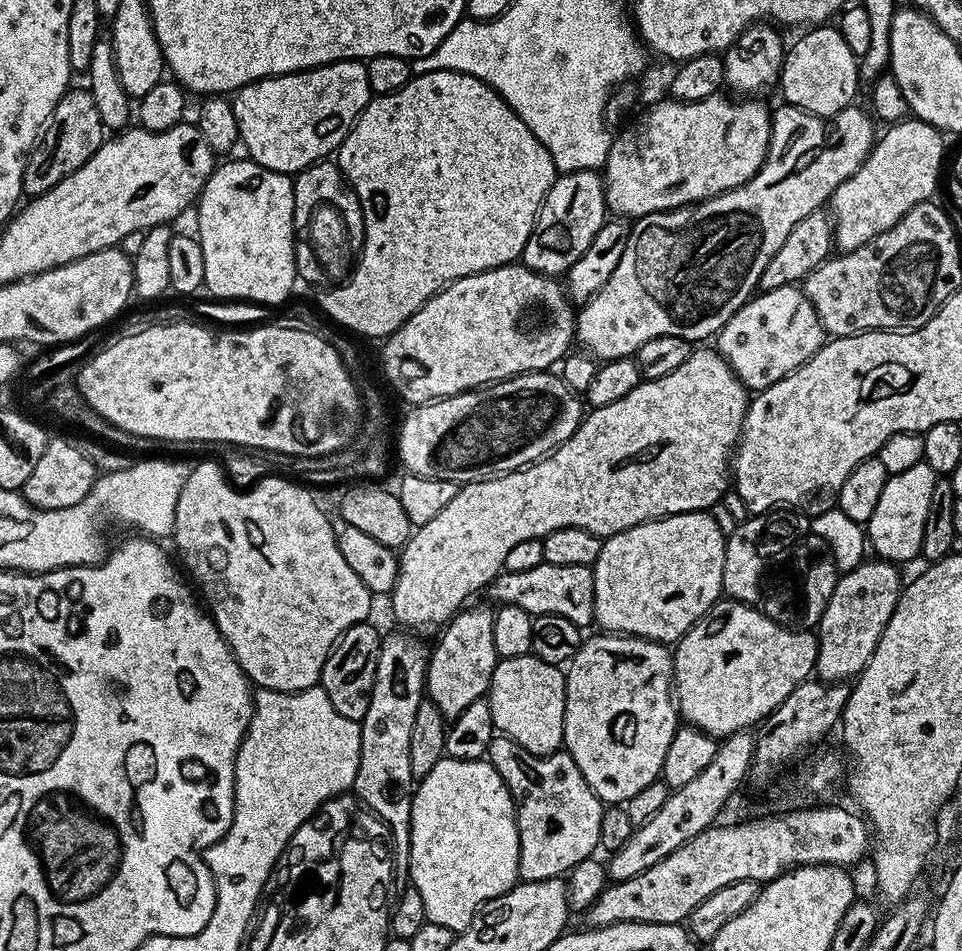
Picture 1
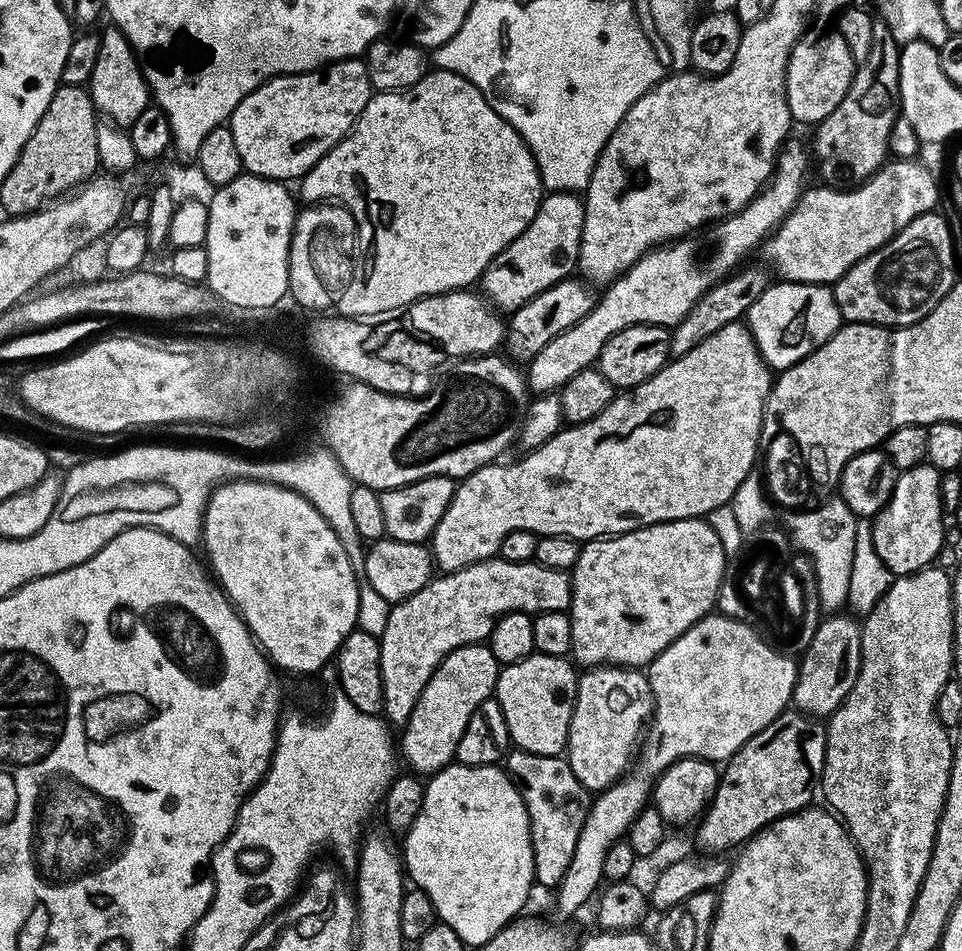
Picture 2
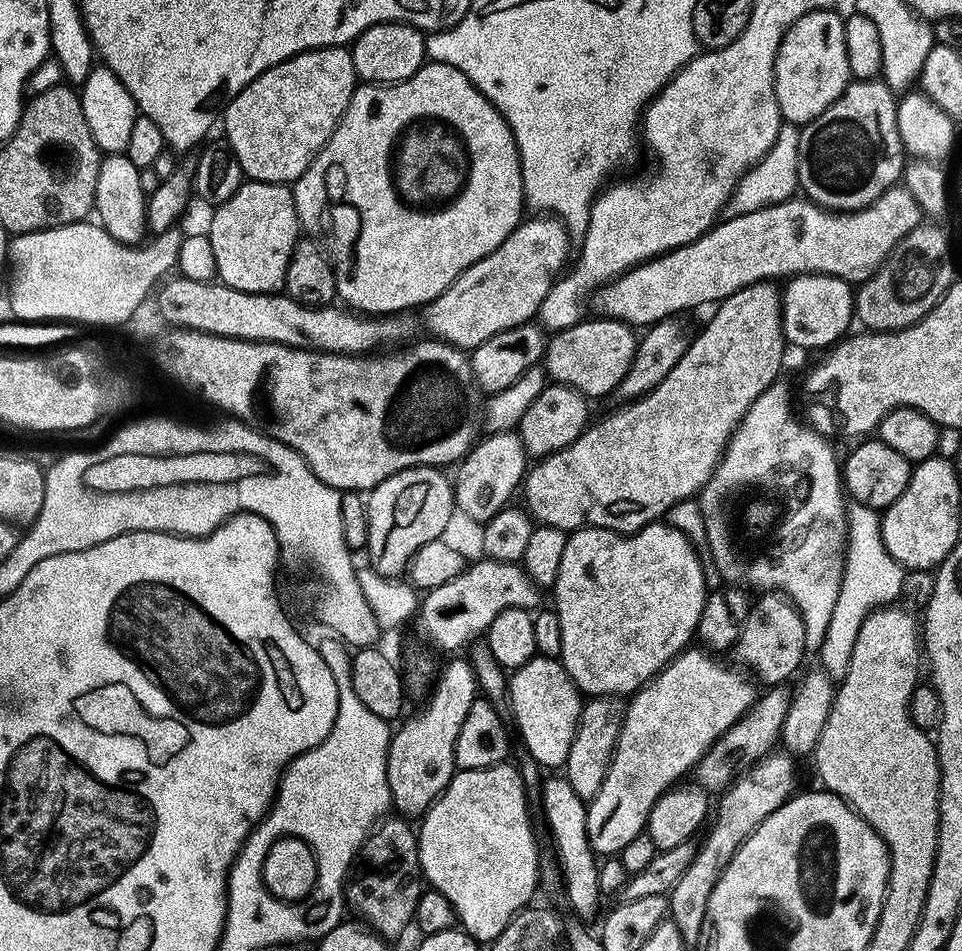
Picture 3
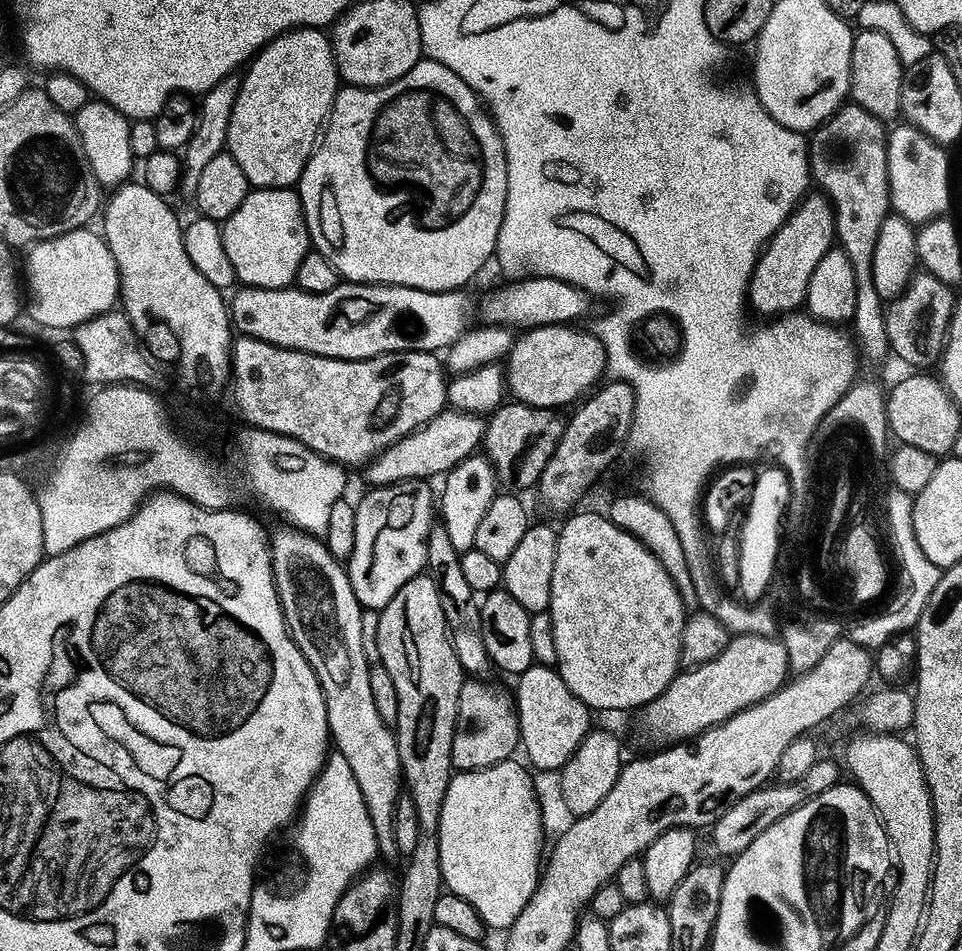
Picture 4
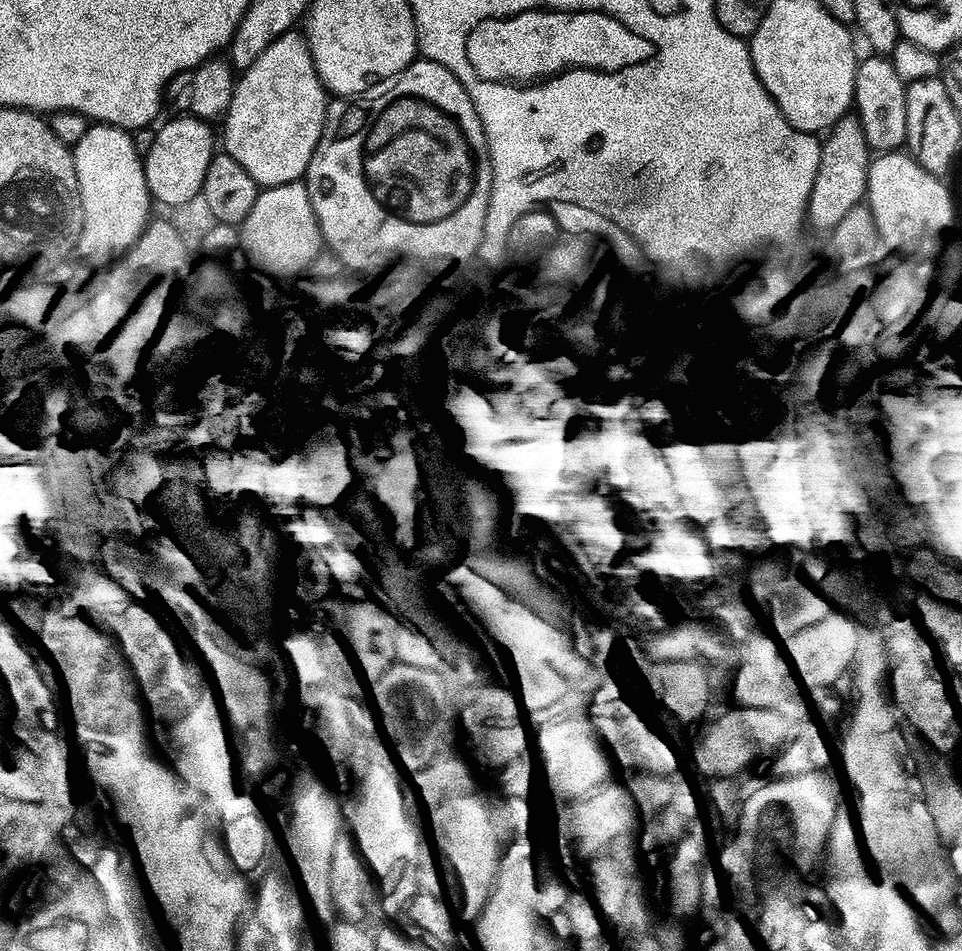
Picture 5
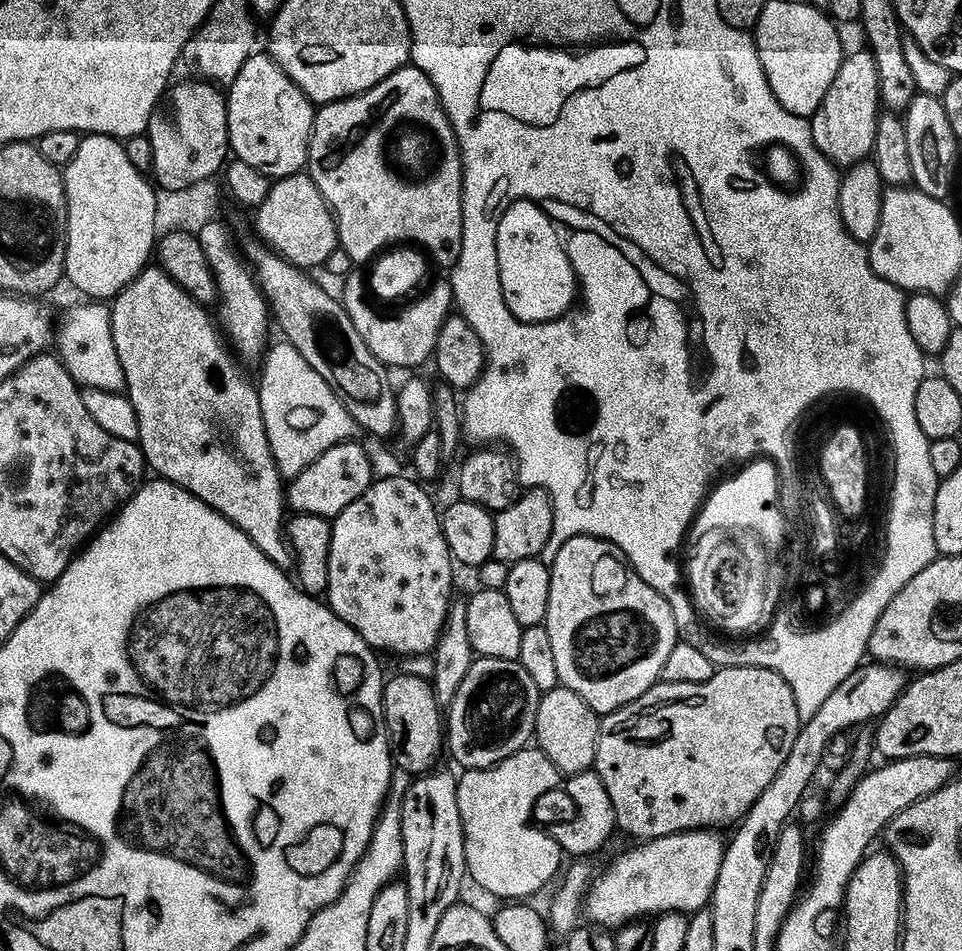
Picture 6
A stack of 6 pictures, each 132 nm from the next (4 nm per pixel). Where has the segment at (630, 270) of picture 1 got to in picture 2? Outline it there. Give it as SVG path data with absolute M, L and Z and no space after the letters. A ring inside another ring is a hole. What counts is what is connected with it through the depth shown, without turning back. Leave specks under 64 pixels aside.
M785 143L774 169L774 175L768 181L766 187L748 203L741 212L732 216L726 216L717 220L711 226L705 227L699 234L689 234L679 240L662 244L653 248L630 270L626 270L621 276L612 281L603 289L604 297L600 296L595 301L593 308L585 317L576 324L570 326L564 333L558 334L552 341L543 346L538 355L533 357L526 368L528 387L533 393L559 393L570 378L574 378L582 370L593 367L599 361L602 346L618 330L626 330L626 326L635 324L663 324L665 326L677 326L691 314L691 310L708 291L716 284L732 276L745 263L743 261L752 251L759 249L764 241L771 237L779 228L782 221L790 215L792 208L800 200L806 189L808 180L808 164L810 168L810 152L807 147L800 144Z

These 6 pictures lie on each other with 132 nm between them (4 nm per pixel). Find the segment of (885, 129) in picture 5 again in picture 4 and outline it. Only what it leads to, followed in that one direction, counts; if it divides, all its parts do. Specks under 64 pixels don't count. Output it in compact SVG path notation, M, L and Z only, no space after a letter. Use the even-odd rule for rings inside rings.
M865 28L853 35L850 54L850 74L852 75L850 96L859 108L866 109L879 120L895 121L902 112L900 99L905 71L905 65L901 64L898 58L898 50L894 50L894 45L891 44L890 38L886 38L886 34Z

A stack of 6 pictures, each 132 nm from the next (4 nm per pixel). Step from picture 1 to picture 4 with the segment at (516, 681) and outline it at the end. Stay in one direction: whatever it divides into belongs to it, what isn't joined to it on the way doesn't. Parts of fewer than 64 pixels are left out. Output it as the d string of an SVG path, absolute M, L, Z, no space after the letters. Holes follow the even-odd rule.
M533 663L525 672L519 673L520 680L514 687L516 715L520 718L520 744L522 752L528 755L527 763L533 769L541 768L544 772L555 773L563 768L572 757L574 750L584 741L584 736L593 727L588 705L584 704L562 682L555 667Z

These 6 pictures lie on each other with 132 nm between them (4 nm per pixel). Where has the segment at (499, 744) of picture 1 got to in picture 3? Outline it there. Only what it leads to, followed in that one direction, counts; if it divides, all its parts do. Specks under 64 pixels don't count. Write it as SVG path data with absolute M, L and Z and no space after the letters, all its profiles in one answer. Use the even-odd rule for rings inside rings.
M552 774L543 781L538 799L544 803L544 820L548 823L548 832L552 835L552 844L556 847L556 856L560 859L558 876L564 880L564 890L568 894L568 904L582 916L592 916L600 908L602 895L599 888L598 857L588 841L586 822L588 810L586 801L574 794L574 786L563 775Z

